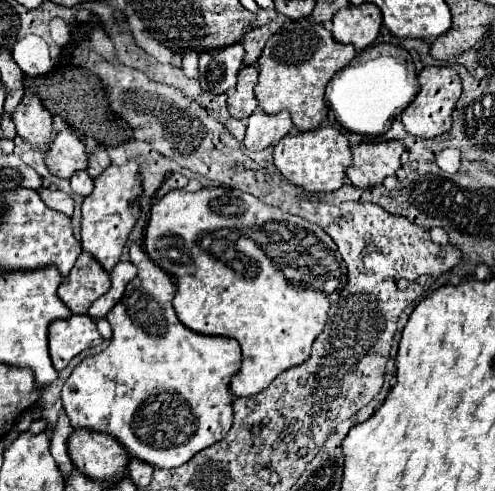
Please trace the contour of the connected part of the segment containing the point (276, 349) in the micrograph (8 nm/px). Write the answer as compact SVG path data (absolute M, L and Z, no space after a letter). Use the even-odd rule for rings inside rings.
M207 187L195 193L185 189L169 191L151 209L145 229L145 251L161 269L163 261L167 261L167 273L177 281L173 307L185 327L201 335L233 337L239 341L243 361L239 373L231 379L231 393L237 397L259 393L279 373L307 361L311 343L327 321L331 293L337 293L347 283L345 261L335 241L319 225L265 205L239 189ZM329 283L337 285L331 293L325 291Z

